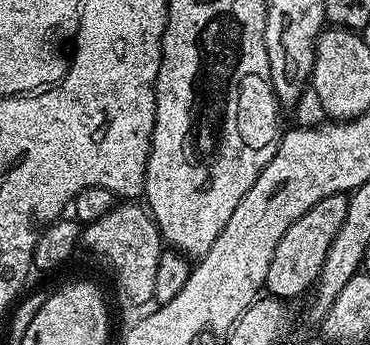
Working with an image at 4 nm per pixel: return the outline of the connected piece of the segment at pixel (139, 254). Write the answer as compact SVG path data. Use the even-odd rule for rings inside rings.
M116 203L101 219L82 226L81 241L99 257L107 257L115 272L119 289L135 305L154 302L153 287L157 280L157 259L163 254L165 242L159 236L155 219L142 204Z

